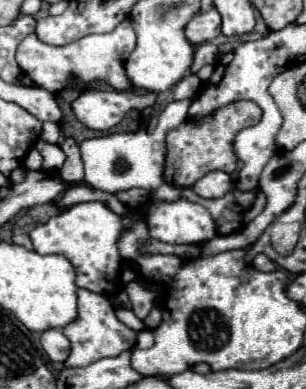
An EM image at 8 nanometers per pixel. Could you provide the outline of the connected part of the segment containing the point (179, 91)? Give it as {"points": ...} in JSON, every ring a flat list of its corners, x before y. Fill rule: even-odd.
{"points":[[186,75,176,87,174,87,174,99,176,101,180,101,180,99,192,99,196,93,198,93,198,89,200,89,200,85,202,85,202,81,196,77,196,75]]}

